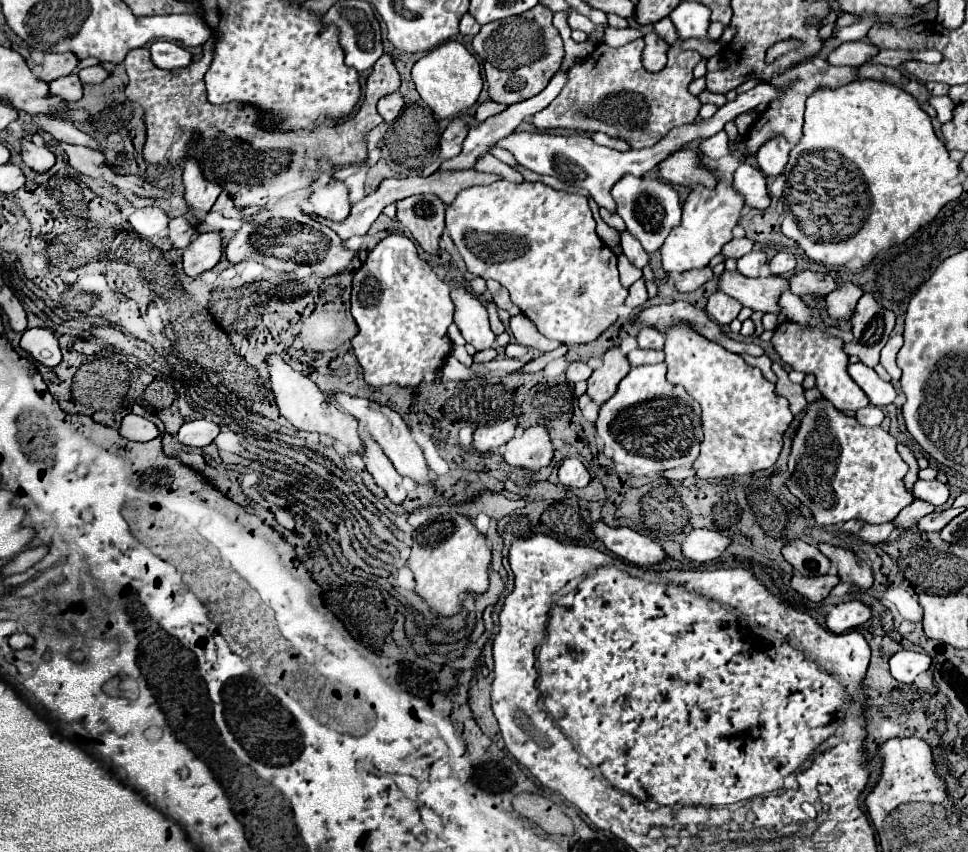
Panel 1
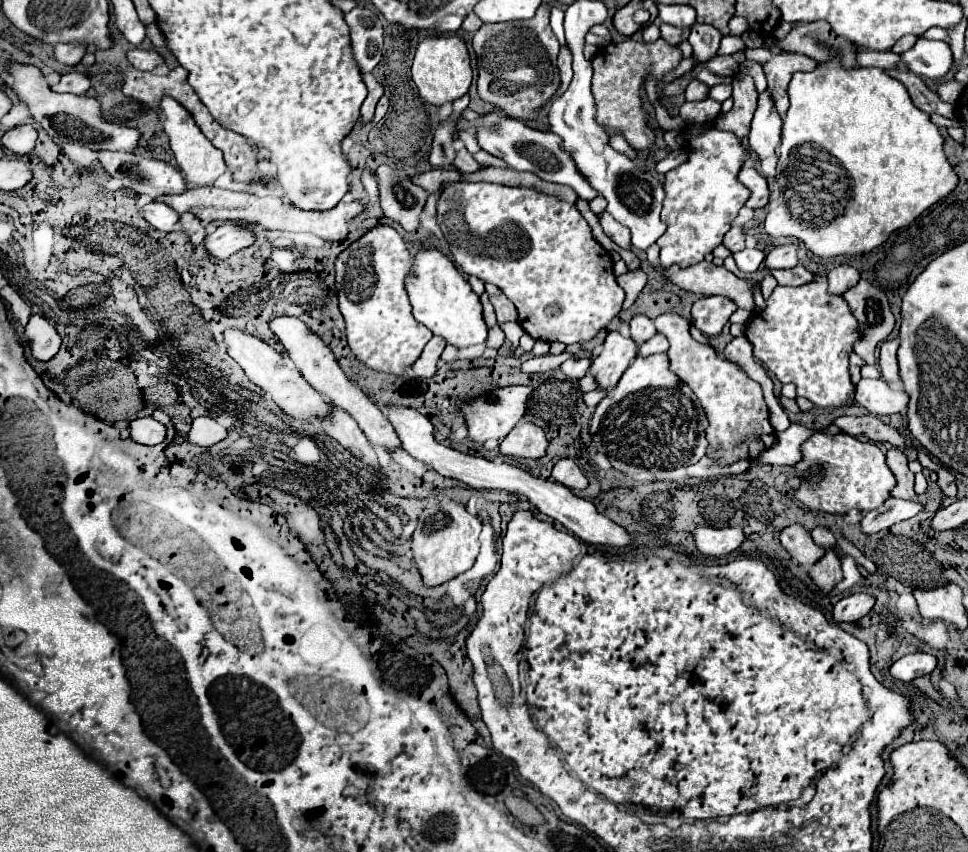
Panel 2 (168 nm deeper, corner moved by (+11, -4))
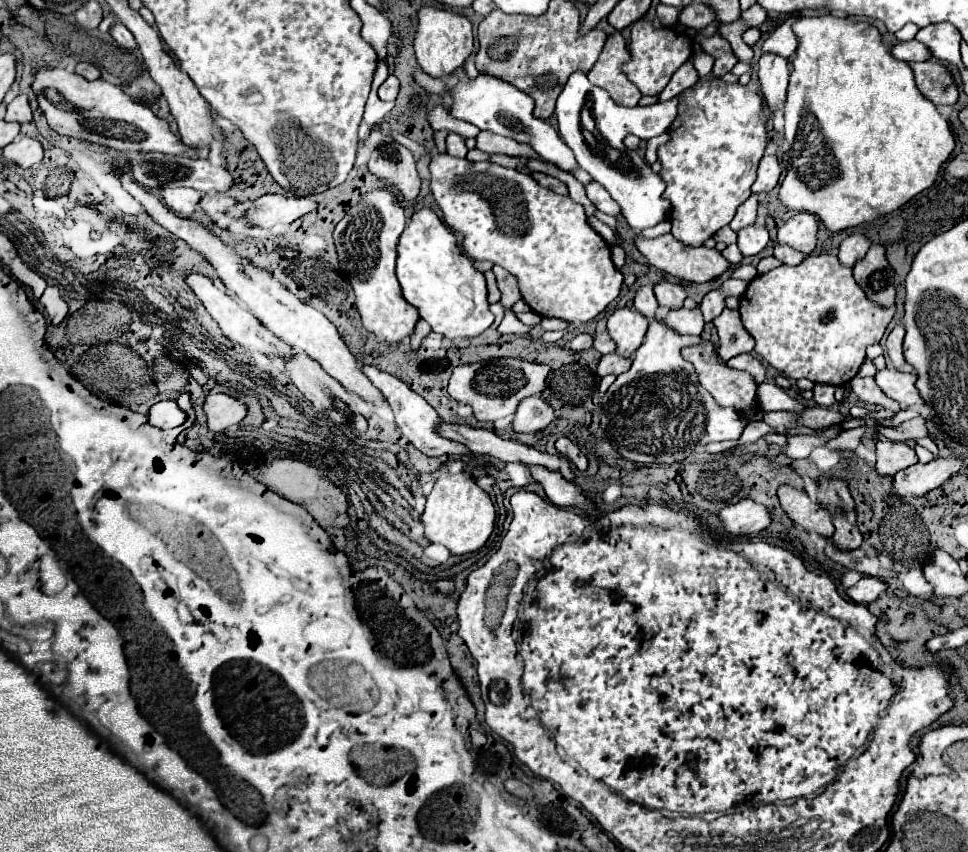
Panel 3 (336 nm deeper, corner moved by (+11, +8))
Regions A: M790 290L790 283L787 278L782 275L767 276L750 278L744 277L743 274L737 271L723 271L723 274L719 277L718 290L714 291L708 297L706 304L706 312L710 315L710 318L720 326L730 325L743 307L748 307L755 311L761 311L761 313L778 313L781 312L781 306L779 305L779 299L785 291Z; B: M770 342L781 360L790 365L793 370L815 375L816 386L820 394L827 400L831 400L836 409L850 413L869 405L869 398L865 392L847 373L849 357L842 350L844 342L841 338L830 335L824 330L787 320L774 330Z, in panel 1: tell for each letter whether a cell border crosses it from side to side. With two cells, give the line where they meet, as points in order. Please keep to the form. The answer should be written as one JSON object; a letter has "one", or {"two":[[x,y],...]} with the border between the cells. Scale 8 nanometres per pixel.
{"A":{"two":[[718,290],[720,289],[736,298],[744,306]]},"B":"one"}

